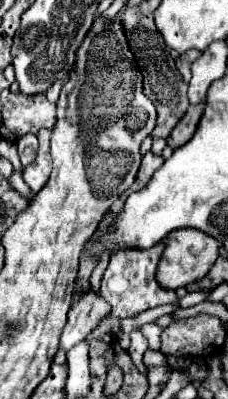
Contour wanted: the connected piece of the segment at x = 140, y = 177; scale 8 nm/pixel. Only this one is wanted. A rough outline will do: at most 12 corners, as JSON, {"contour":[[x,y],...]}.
{"contour":[[151,152],[141,162],[135,184],[119,196],[125,200],[133,190],[137,192],[155,170],[163,166],[161,156],[153,156]]}

